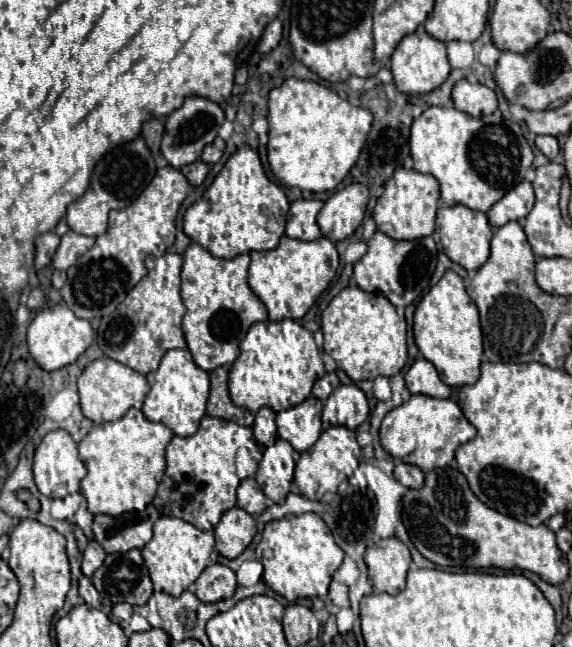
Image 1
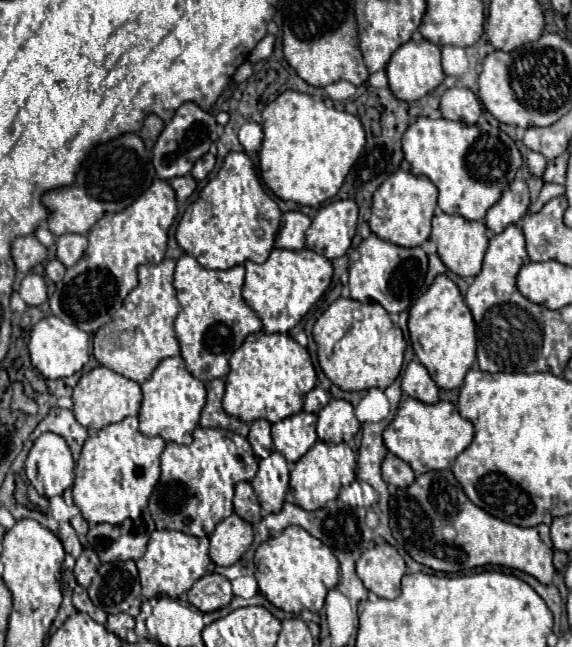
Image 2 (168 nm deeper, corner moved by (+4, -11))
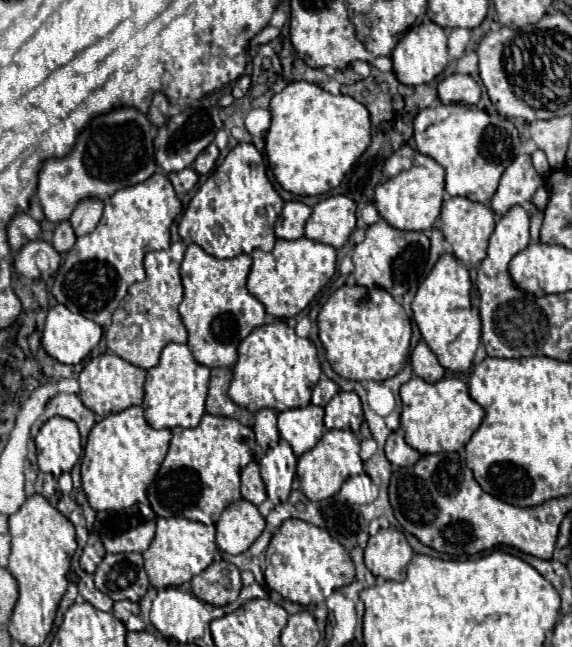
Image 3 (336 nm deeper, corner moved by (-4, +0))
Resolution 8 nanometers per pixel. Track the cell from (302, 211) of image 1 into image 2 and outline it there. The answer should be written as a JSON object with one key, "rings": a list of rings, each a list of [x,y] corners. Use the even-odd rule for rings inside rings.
{"rings":[[[284,212],[274,246],[284,248],[284,250],[302,250],[304,234],[308,226],[310,226],[310,218],[304,216],[302,212]]]}

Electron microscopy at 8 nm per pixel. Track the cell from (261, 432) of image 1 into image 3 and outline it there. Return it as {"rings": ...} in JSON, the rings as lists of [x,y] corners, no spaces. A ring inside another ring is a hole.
{"rings":[[[260,409],[256,413],[256,425],[254,425],[254,433],[256,433],[256,457],[261,459],[266,449],[276,447],[280,441],[278,435],[278,427],[276,427],[276,411],[274,409]]]}

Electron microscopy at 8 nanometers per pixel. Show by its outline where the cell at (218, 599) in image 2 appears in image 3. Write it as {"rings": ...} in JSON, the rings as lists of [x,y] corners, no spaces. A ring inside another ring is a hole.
{"rings":[[[218,561],[192,579],[192,593],[210,605],[226,605],[236,601],[242,589],[240,571],[236,565]]]}

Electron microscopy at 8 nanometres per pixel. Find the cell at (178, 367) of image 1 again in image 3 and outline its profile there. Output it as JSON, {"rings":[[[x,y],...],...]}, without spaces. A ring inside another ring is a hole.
{"rings":[[[168,343],[162,351],[160,363],[148,371],[144,387],[144,415],[154,429],[174,429],[174,427],[196,427],[206,413],[204,403],[208,395],[210,369],[200,365],[188,345]]]}

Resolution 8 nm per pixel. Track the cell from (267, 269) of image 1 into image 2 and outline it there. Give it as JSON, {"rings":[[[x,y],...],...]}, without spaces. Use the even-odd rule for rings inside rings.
{"rings":[[[274,248],[264,264],[246,262],[246,282],[242,288],[244,302],[260,316],[264,332],[288,332],[314,302],[328,290],[332,280],[332,264],[314,250],[278,250]]]}

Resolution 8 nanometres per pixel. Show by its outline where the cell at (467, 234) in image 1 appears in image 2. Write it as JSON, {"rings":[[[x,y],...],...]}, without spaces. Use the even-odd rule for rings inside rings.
{"rings":[[[438,214],[432,220],[432,234],[430,240],[438,246],[438,256],[442,258],[444,266],[452,270],[456,276],[468,278],[476,276],[482,270],[482,260],[488,248],[488,228],[484,222],[470,222],[462,216]]]}

